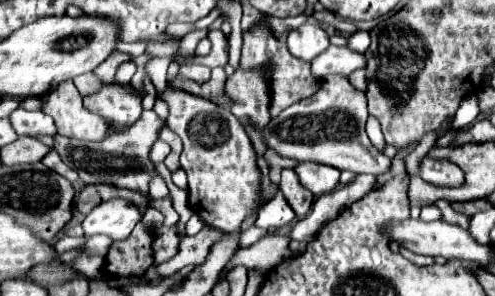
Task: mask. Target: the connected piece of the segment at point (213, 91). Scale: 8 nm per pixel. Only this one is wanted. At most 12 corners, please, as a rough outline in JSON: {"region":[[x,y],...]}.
{"region":[[213,68],[209,82],[175,76],[169,88],[207,98],[229,106],[225,96],[227,76],[223,68]]}

